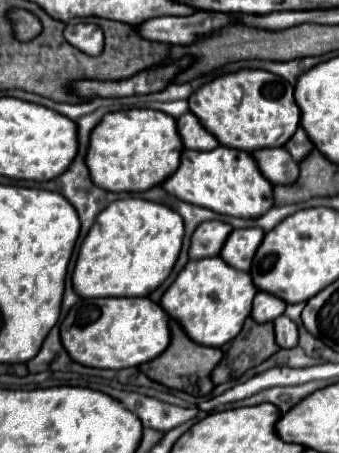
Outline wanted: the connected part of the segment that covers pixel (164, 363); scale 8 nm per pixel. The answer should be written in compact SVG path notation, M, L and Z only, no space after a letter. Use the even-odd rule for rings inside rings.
M169 320L169 330L171 330L171 344L167 346L167 350L163 354L159 354L159 358L139 366L139 370L143 370L151 380L173 388L173 390L183 390L187 394L193 396L207 396L213 390L213 382L211 382L211 370L221 362L223 354L219 348L209 348L209 346L201 346L195 344L179 326L179 322Z

